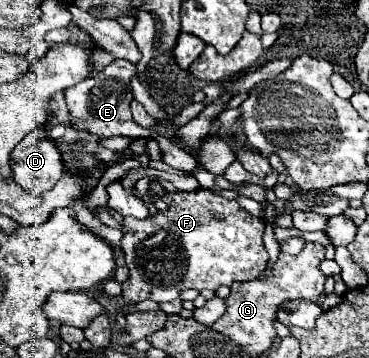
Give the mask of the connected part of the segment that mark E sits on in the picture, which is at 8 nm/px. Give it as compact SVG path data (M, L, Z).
M115 59L97 77L83 79L79 85L69 87L65 91L65 103L67 103L69 115L71 115L71 125L75 125L79 131L87 131L97 137L115 137L115 135L149 137L151 131L139 127L133 121L131 109L129 109L129 103L133 101L129 81L135 73L137 73L137 69L133 63L129 63L125 59Z

